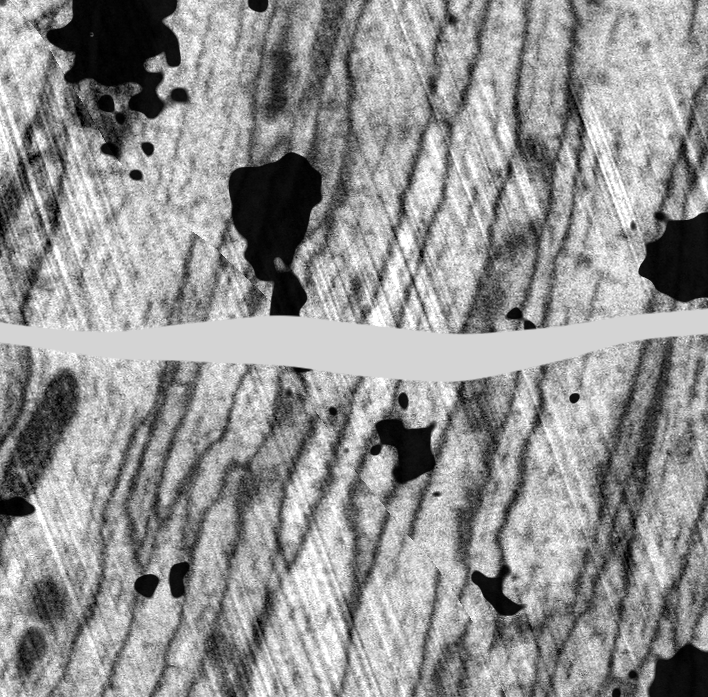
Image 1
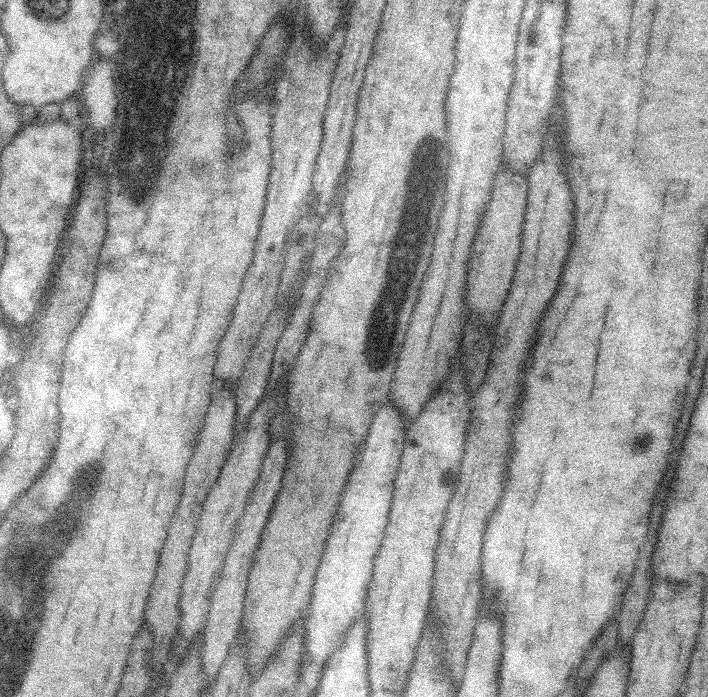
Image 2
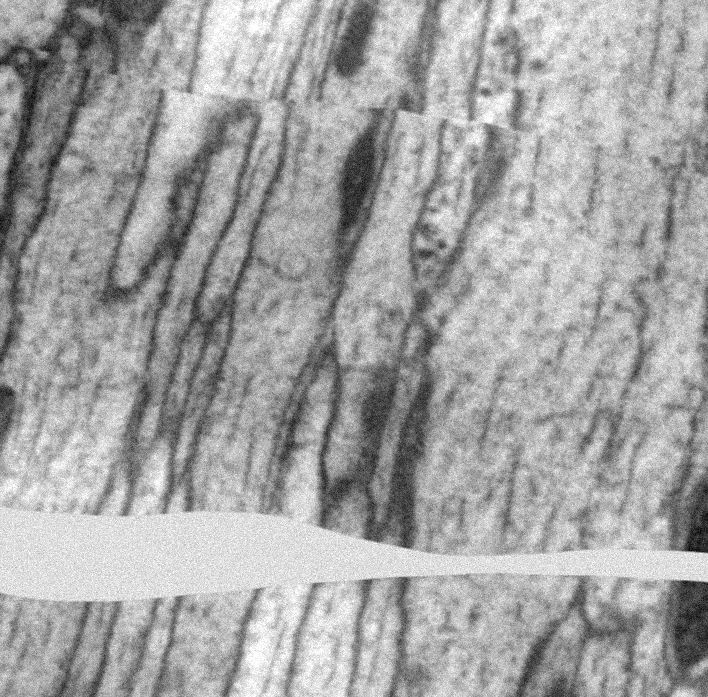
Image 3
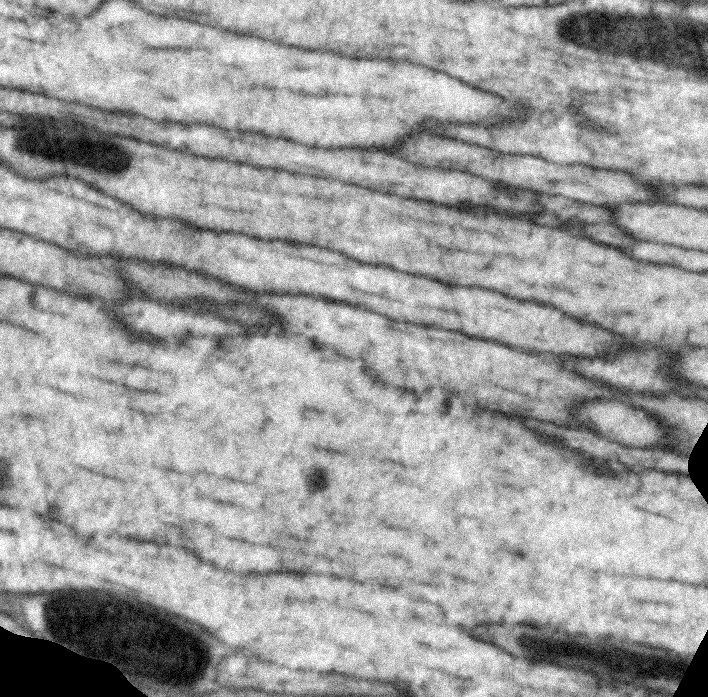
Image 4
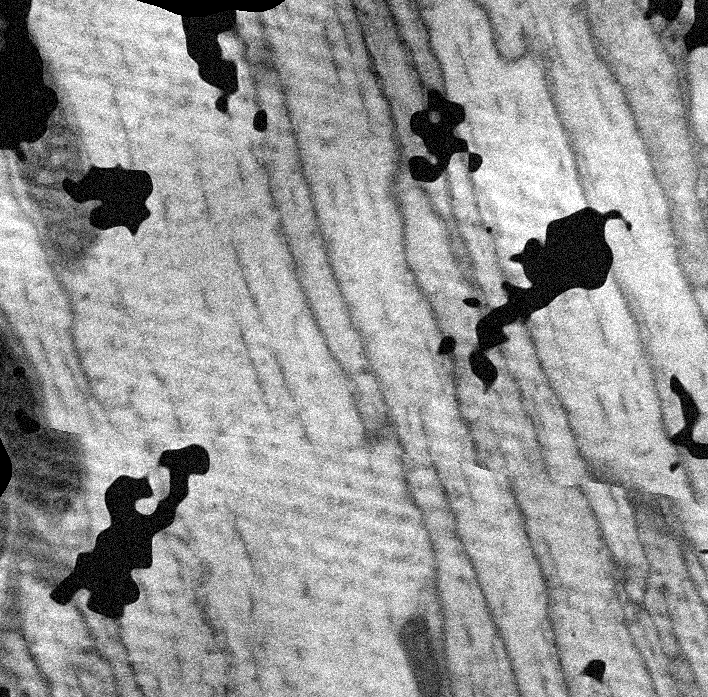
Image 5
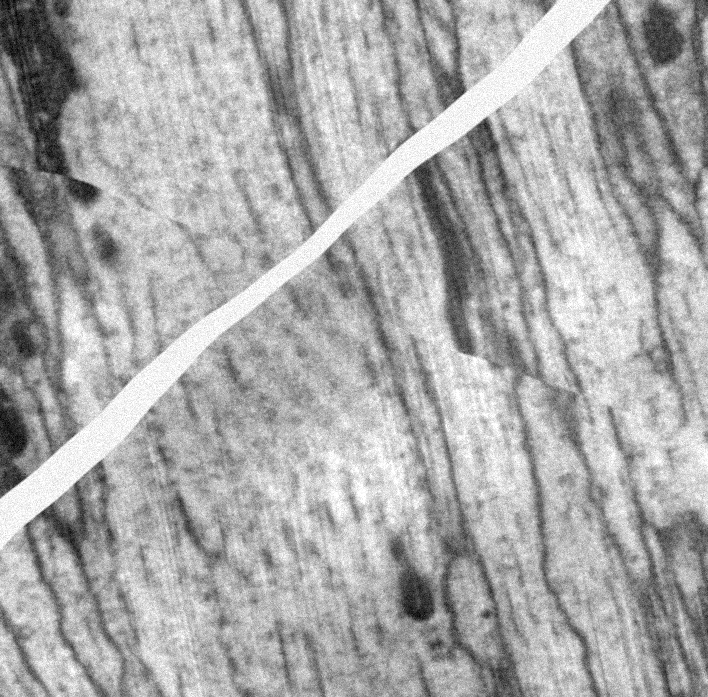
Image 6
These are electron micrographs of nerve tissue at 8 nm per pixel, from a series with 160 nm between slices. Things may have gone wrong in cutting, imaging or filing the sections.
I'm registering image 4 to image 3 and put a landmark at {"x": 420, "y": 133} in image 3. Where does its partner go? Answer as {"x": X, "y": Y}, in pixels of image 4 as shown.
{"x": 128, "y": 280}

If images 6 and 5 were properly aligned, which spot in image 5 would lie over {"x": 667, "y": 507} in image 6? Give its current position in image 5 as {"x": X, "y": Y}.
{"x": 687, "y": 598}

